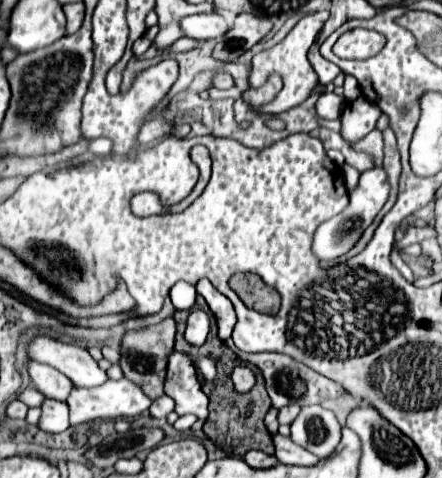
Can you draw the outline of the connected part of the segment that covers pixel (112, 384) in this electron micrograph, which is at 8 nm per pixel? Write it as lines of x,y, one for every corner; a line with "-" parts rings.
107,380
95,388
73,388
67,406
71,410
71,426
79,426
93,420
115,420
115,418
131,418
149,410
151,400
137,388
131,380

